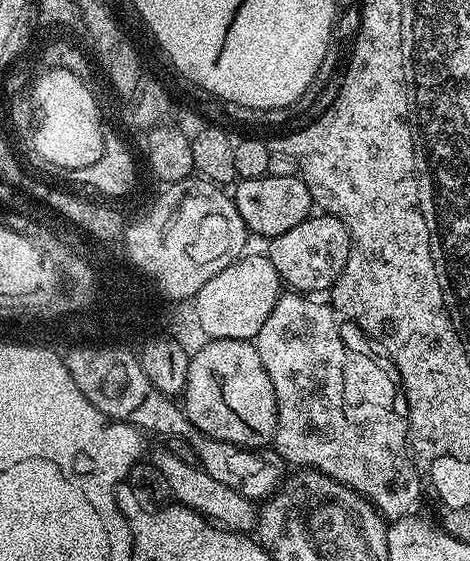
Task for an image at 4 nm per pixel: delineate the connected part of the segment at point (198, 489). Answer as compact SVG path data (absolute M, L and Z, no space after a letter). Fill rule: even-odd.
M160 446L153 456L150 456L150 462L166 477L166 482L170 482L170 490L173 497L185 508L193 508L200 512L207 520L213 524L227 528L230 532L251 533L258 524L258 508L253 501L244 497L238 490L230 489L224 486L217 479L212 478L210 474L194 464L182 462L179 458L174 458L172 451L166 446Z

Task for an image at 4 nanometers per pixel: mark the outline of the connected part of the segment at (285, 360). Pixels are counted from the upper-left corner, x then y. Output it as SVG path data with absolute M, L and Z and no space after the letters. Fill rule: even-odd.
M291 290L285 291L274 306L274 310L270 310L270 318L266 318L266 322L262 322L262 330L258 330L256 339L254 341L256 349L258 350L258 358L262 358L262 366L266 366L266 374L270 374L270 382L274 386L274 394L276 395L276 439L274 441L274 449L281 456L284 461L287 461L292 466L307 466L309 469L317 472L325 472L326 475L334 478L340 484L344 484L348 488L352 488L359 496L365 496L367 500L372 503L380 515L384 517L385 521L391 522L393 520L401 520L404 516L414 516L421 511L420 508L420 488L422 492L422 481L420 479L420 472L416 469L416 462L412 458L410 451L410 441L408 439L408 420L402 420L402 410L400 406L394 408L394 424L392 424L392 416L386 410L378 410L378 412L368 412L366 420L362 424L370 424L370 426L350 426L344 420L344 412L342 412L342 378L340 378L340 368L342 368L342 346L341 339L338 338L338 319L337 313L333 311L327 303L319 304L319 299L313 298L308 294L301 294ZM382 416L382 422L374 422L372 418Z

